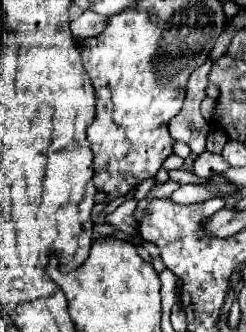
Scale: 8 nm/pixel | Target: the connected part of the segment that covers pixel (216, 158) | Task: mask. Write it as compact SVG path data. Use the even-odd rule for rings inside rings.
M203 151L193 163L193 173L203 179L207 179L209 175L225 173L227 169L229 169L229 163L225 163L225 159L221 155L209 153L209 151Z

